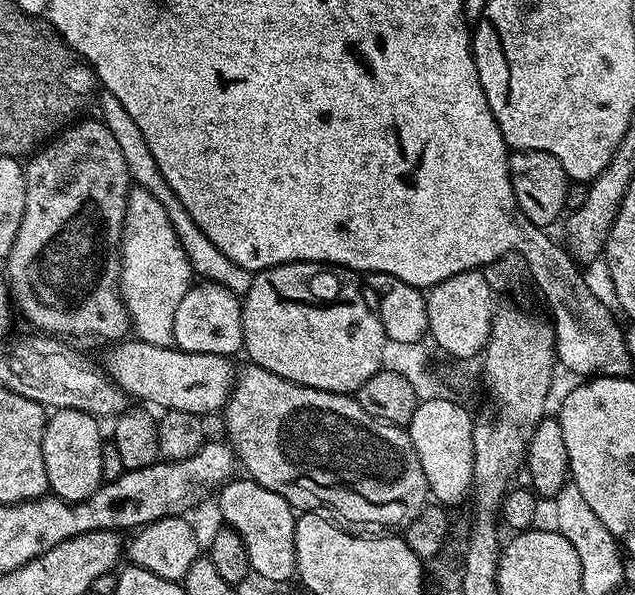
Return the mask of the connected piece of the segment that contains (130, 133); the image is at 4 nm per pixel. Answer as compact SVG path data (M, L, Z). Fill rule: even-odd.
M102 90L96 100L97 106L100 110L100 114L98 114L99 119L105 124L112 136L115 137L116 144L119 145L120 152L123 153L124 162L128 165L131 181L139 189L148 191L150 195L160 201L161 207L167 213L168 220L172 223L173 231L189 260L189 264L191 264L193 275L203 281L218 283L222 287L228 288L233 294L239 296L246 294L252 286L254 274L248 269L240 268L238 264L224 256L204 236L204 232L201 232L200 228L196 228L192 216L188 215L188 210L184 208L184 204L181 203L180 198L176 196L167 181L164 180L163 173L160 172L159 165L156 164L155 157L152 156L151 149L148 148L147 141L141 135L140 128L137 127L136 122L125 111L124 106L120 104L120 100L117 100L116 96L112 96L107 90Z

